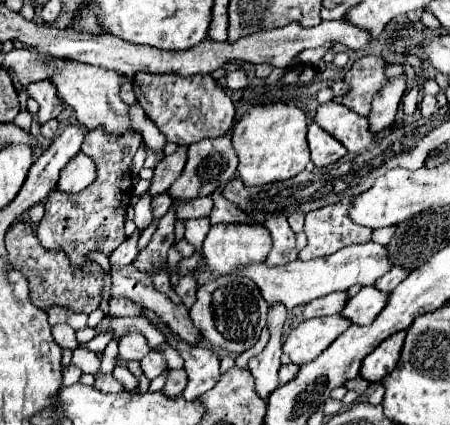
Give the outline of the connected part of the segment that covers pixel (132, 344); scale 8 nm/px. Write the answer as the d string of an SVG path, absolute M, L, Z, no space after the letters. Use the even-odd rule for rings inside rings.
M130 332L122 336L118 344L118 355L126 361L141 361L150 351L163 352L163 346L151 348L141 333Z

